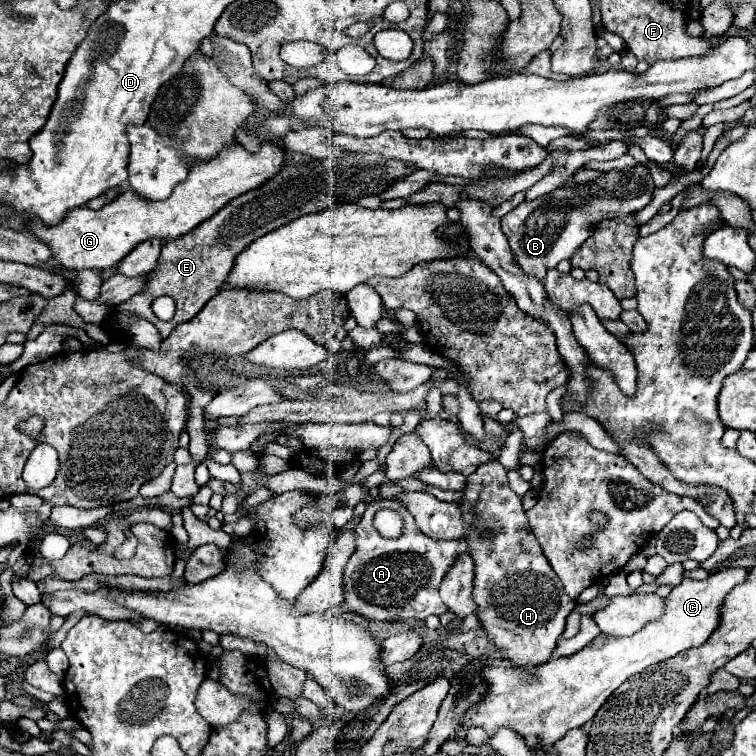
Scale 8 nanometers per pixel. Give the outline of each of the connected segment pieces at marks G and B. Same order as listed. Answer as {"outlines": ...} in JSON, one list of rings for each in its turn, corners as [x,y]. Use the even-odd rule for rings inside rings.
{"outlines":[[[[264,142],[258,154],[248,154],[240,144],[220,152],[216,160],[194,162],[188,178],[172,190],[166,200],[148,202],[130,190],[122,192],[116,200],[106,204],[102,210],[90,210],[86,206],[74,208],[58,226],[44,226],[40,220],[30,220],[30,232],[34,232],[42,242],[52,248],[52,260],[70,270],[106,270],[116,266],[128,252],[132,252],[140,242],[156,236],[162,240],[172,240],[188,234],[200,222],[210,218],[228,204],[232,198],[264,184],[274,176],[284,164],[284,150],[276,142]]],[[[636,166],[630,172],[610,170],[582,188],[556,188],[532,202],[522,202],[502,218],[502,230],[508,236],[514,262],[520,264],[526,274],[542,280],[548,268],[570,258],[582,246],[582,242],[592,234],[592,226],[604,218],[642,210],[652,200],[654,188],[656,186],[648,170],[644,166]]]]}

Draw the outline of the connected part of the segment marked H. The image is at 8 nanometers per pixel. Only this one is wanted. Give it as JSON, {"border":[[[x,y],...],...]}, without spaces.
{"border":[[[492,460],[488,464],[482,464],[472,476],[468,476],[468,488],[464,490],[464,518],[468,520],[470,532],[466,536],[470,546],[470,556],[476,564],[476,578],[474,578],[474,602],[478,604],[478,616],[482,620],[482,626],[486,628],[492,642],[502,650],[506,658],[510,658],[518,666],[536,666],[550,658],[552,650],[556,648],[556,642],[560,634],[564,632],[566,618],[576,606],[576,602],[562,590],[560,578],[550,568],[548,560],[544,558],[540,544],[536,542],[534,534],[528,528],[528,520],[522,508],[522,500],[518,494],[514,494],[508,486],[506,468]]]}

